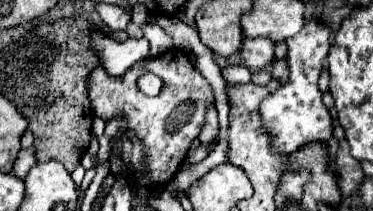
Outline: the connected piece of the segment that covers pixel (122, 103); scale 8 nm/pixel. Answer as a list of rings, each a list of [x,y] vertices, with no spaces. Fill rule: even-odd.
[[[170,49],[164,55],[150,61],[140,61],[132,69],[128,69],[128,73],[122,77],[110,79],[110,75],[102,67],[96,67],[88,77],[88,91],[96,117],[102,117],[106,121],[114,115],[122,117],[126,115],[128,127],[134,129],[138,137],[142,137],[148,155],[146,159],[148,173],[144,183],[152,185],[152,189],[162,189],[170,179],[174,178],[180,163],[188,155],[190,143],[200,135],[206,123],[208,107],[216,105],[214,91],[206,81],[206,77],[200,73],[200,69],[194,67],[192,59],[178,49]],[[146,69],[152,73],[174,73],[174,79],[164,81],[164,89],[160,91],[158,97],[144,97],[138,91],[138,77]]]

